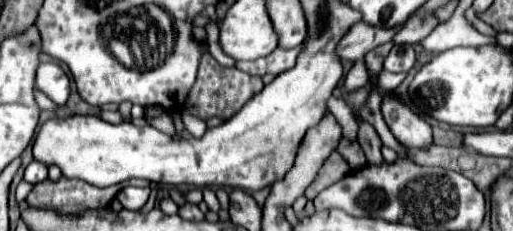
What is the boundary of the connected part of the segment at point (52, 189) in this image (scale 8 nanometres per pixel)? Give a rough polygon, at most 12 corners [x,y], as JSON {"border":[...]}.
{"border":[[62,176],[26,196],[36,208],[76,214],[108,206],[133,180],[98,188]]}

